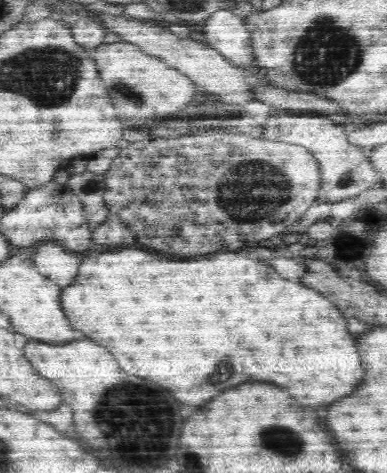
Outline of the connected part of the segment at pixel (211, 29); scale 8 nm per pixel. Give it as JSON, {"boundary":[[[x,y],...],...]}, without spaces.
{"boundary":[[[218,8],[215,9],[214,12],[210,12],[210,14],[203,20],[201,24],[203,24],[204,28],[202,28],[203,31],[199,36],[208,45],[214,47],[216,50],[218,50],[218,52],[228,57],[228,59],[230,59],[232,63],[242,65],[242,67],[256,66],[254,64],[253,56],[251,56],[250,33],[248,32],[248,29],[245,27],[245,24],[243,23],[242,16],[238,16],[236,12],[230,9]]]}

